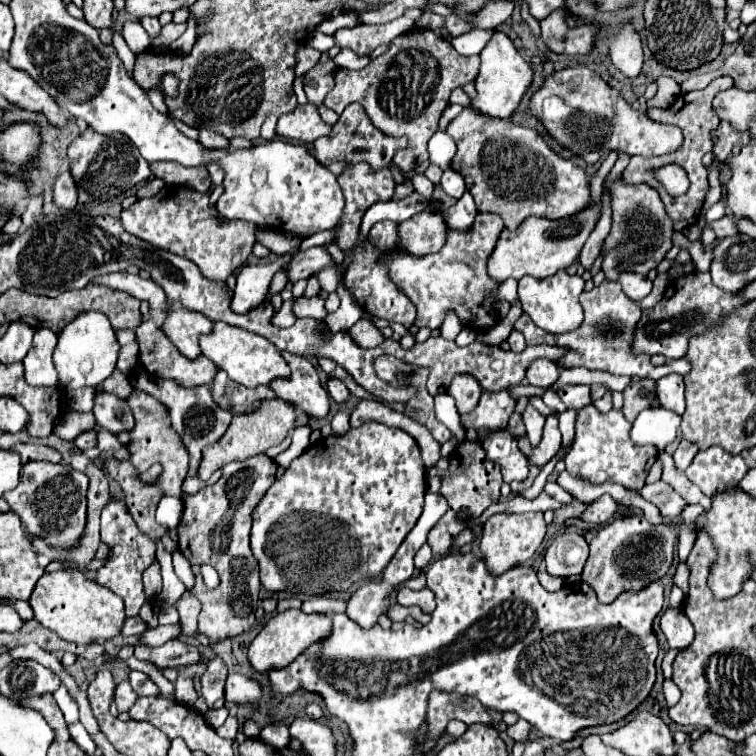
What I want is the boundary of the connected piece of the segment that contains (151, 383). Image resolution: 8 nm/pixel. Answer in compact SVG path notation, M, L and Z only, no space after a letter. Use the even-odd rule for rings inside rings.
M139 372L139 374L133 374L131 378L131 386L133 388L139 388L139 390L145 390L149 392L151 396L159 398L159 402L167 408L167 414L169 414L169 420L171 424L175 424L175 432L181 436L187 452L189 452L189 472L187 472L187 478L183 482L185 490L201 490L201 486L207 486L209 482L203 482L199 480L197 476L197 468L201 464L201 456L203 456L203 448L207 448L209 444L215 444L223 438L223 434L227 432L229 424L231 424L231 414L227 414L227 410L221 410L219 406L215 406L215 402L211 400L211 392L209 392L209 386L181 386L173 380L161 380L161 378L149 378L147 372Z

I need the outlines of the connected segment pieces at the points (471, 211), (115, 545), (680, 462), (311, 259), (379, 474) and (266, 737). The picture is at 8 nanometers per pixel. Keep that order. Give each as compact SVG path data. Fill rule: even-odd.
M469 188L463 192L463 196L457 200L455 206L451 206L449 210L443 212L447 226L455 228L455 230L467 230L467 226L471 226L475 214L477 214L477 206L473 202Z
M109 498L109 502L105 504L105 508L101 512L101 540L105 544L109 544L111 554L109 554L109 562L103 568L97 570L95 582L109 588L111 592L115 592L117 596L123 598L127 616L137 616L139 608L147 600L145 594L143 594L141 574L155 558L155 542L151 542L147 536L143 536L137 530L135 520L131 518L127 506L121 500L115 500L115 498Z
M681 440L679 448L677 448L675 454L673 454L673 462L675 462L677 472L683 472L683 470L691 464L691 460L695 458L695 454L697 454L695 444L691 444L691 442L687 442L687 440Z
M315 246L305 252L299 252L293 256L289 264L285 264L285 270L289 272L289 280L299 280L299 278L309 278L319 274L323 268L331 266L333 258L327 252L327 246Z
M365 422L343 436L331 434L321 438L291 462L253 512L251 550L261 570L263 588L269 592L287 590L311 596L347 592L361 580L381 576L403 538L411 532L411 526L415 526L425 492L427 470L423 468L421 450L405 430Z
M269 724L261 730L259 734L259 740L265 742L267 746L273 746L273 748L285 748L289 744L289 728L285 724Z

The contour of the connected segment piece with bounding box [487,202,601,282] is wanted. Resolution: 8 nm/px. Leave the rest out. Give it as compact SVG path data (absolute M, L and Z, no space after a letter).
M595 202L583 214L577 214L575 218L563 218L563 220L547 220L547 218L527 218L515 232L503 230L499 234L499 240L495 244L495 250L491 252L487 260L487 274L495 282L503 282L507 278L523 278L523 276L533 276L533 278L547 278L553 276L557 270L563 270L571 266L577 258L577 254L583 248L583 242L589 238L591 230L595 228L595 222L599 218L601 202Z

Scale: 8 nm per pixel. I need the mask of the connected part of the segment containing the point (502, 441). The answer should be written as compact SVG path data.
M495 430L489 436L481 438L481 446L493 462L501 466L503 482L521 482L529 472L527 456L519 450L517 438L509 430Z

